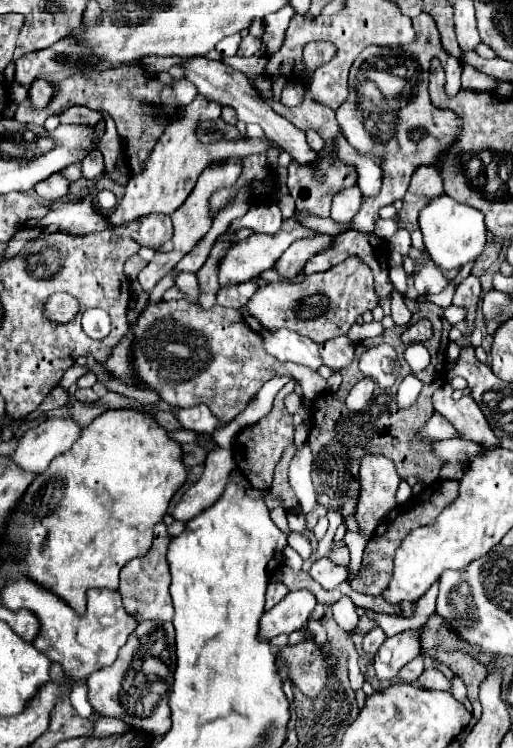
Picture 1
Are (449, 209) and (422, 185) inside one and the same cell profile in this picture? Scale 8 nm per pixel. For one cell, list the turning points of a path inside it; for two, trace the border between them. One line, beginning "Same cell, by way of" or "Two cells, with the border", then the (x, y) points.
Two cells, with the border (419, 229), (420, 211), (424, 207), (427, 207), (428, 203), (430, 203), (432, 199), (435, 199), (436, 197), (441, 197), (445, 194)

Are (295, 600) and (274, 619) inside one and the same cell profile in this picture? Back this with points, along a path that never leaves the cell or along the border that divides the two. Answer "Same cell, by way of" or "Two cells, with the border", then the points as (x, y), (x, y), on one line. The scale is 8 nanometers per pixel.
Same cell, by way of (283, 608)

